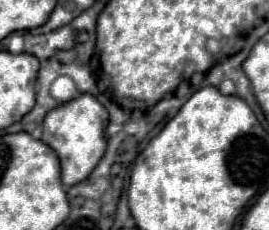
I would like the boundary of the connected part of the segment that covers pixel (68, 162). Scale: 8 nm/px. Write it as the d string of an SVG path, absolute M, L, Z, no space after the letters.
M80 94L78 98L48 112L42 126L44 126L42 142L46 142L60 158L62 182L66 186L74 186L74 184L86 180L106 152L108 110L92 94Z

